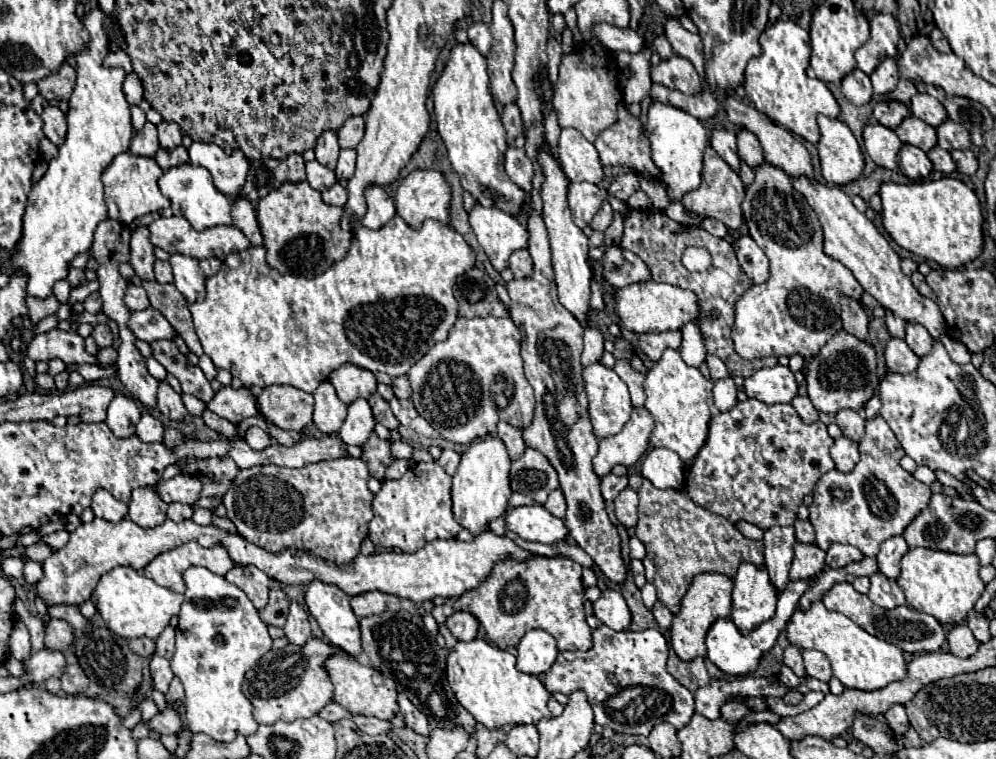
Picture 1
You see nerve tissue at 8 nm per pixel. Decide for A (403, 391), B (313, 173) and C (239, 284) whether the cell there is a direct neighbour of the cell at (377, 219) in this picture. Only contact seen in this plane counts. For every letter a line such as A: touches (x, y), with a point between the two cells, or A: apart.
A: apart
B: apart
C: touches (380, 226)

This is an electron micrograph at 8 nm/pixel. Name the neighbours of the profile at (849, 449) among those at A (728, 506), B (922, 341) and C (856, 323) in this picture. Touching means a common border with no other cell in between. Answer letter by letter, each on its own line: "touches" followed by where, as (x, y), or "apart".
A: touches (831, 455)
B: apart
C: apart

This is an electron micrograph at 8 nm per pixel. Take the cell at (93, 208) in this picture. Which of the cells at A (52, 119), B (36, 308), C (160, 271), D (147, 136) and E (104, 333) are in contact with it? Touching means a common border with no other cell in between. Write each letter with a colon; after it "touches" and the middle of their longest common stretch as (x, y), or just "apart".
A: touches (66, 131)
B: touches (40, 299)
C: apart
D: touches (130, 141)
E: apart

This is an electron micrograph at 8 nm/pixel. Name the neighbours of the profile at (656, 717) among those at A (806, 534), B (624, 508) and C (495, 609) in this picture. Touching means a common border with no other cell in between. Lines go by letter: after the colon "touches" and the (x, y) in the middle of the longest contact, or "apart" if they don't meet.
A: apart
B: apart
C: touches (581, 650)

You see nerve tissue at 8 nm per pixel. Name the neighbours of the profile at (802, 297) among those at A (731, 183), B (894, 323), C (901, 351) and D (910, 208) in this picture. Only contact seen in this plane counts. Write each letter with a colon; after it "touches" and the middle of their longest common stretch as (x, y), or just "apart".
A: touches (741, 206)
B: apart
C: apart
D: apart

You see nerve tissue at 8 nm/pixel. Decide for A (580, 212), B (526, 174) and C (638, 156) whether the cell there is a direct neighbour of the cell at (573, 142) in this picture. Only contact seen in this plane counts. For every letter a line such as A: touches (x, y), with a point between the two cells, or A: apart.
A: touches (586, 181)
B: apart
C: touches (598, 154)

